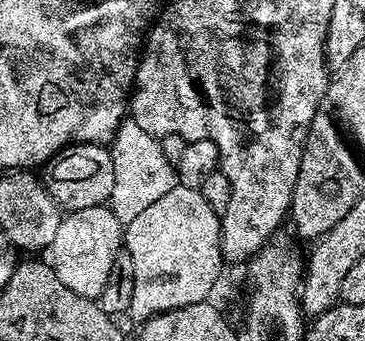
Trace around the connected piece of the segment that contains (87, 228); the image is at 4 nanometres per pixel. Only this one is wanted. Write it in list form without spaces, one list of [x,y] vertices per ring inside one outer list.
[[[105,204],[77,209],[64,215],[53,244],[49,248],[52,263],[62,284],[79,296],[100,299],[105,284],[108,283],[109,272],[116,262],[116,256],[122,251],[124,229],[125,226]]]

